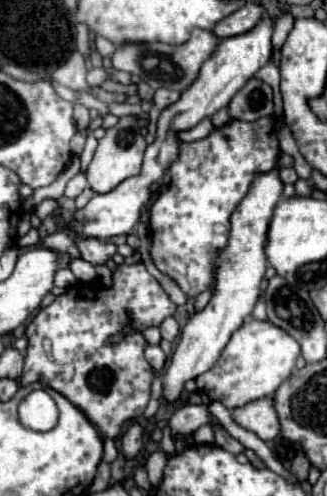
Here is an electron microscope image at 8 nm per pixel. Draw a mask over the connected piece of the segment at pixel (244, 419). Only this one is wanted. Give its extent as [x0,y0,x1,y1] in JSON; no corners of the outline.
[232,398,280,440]

